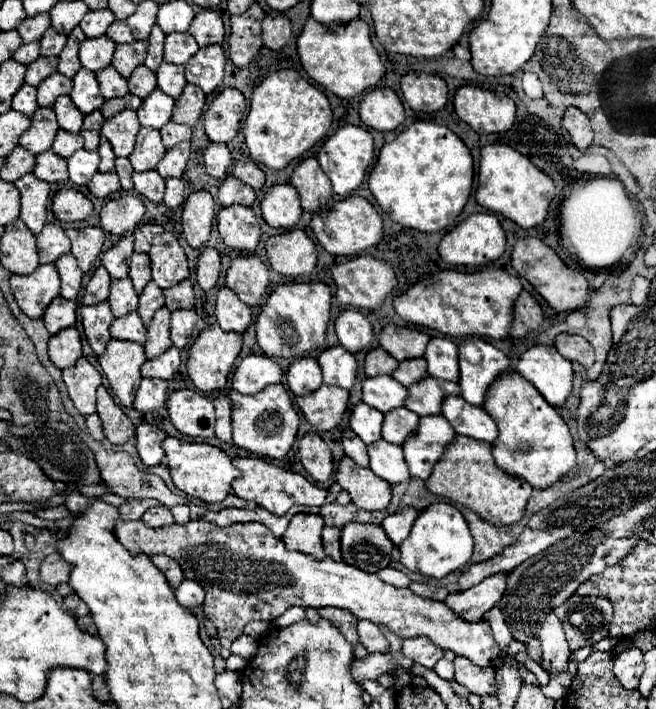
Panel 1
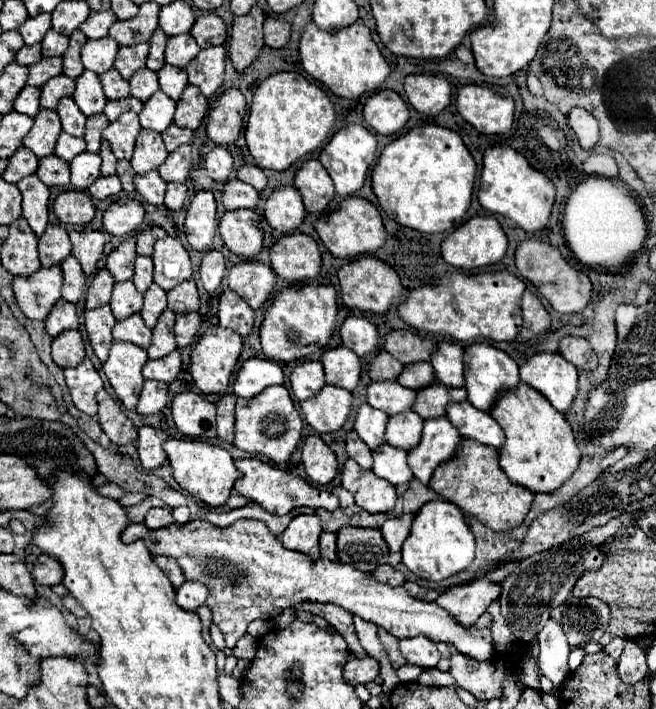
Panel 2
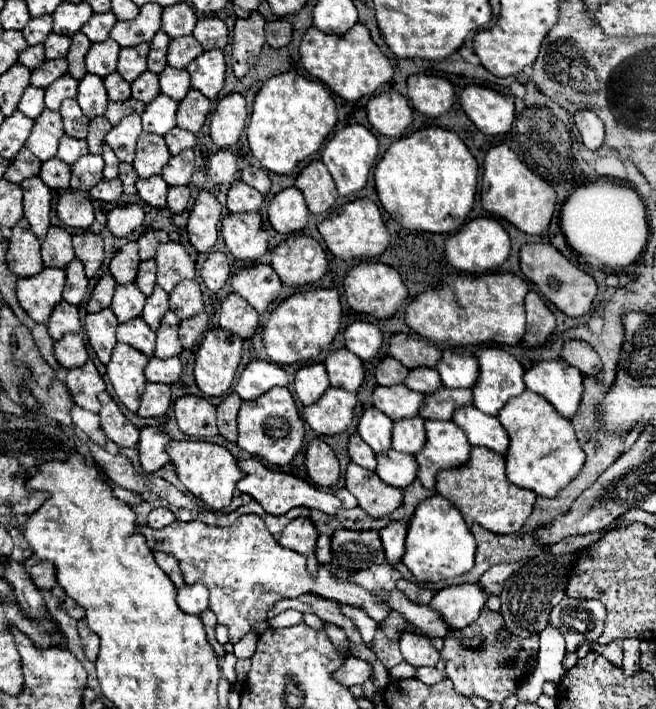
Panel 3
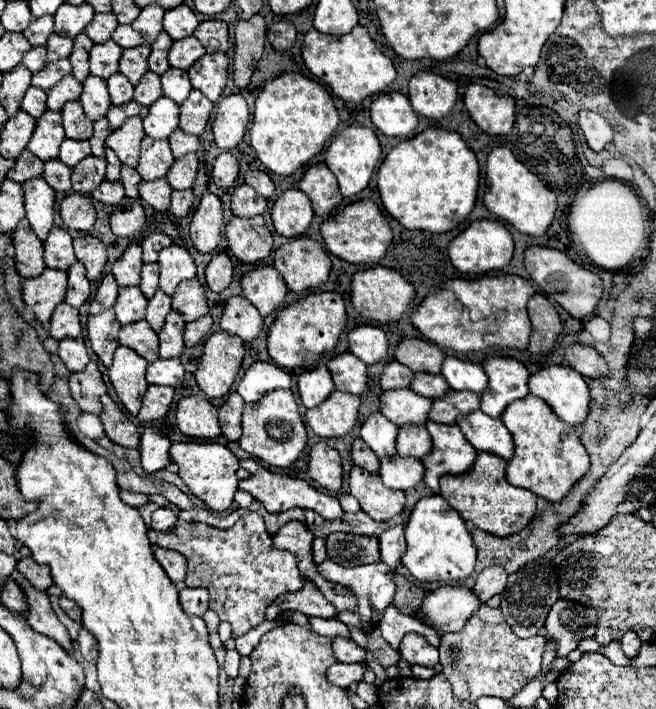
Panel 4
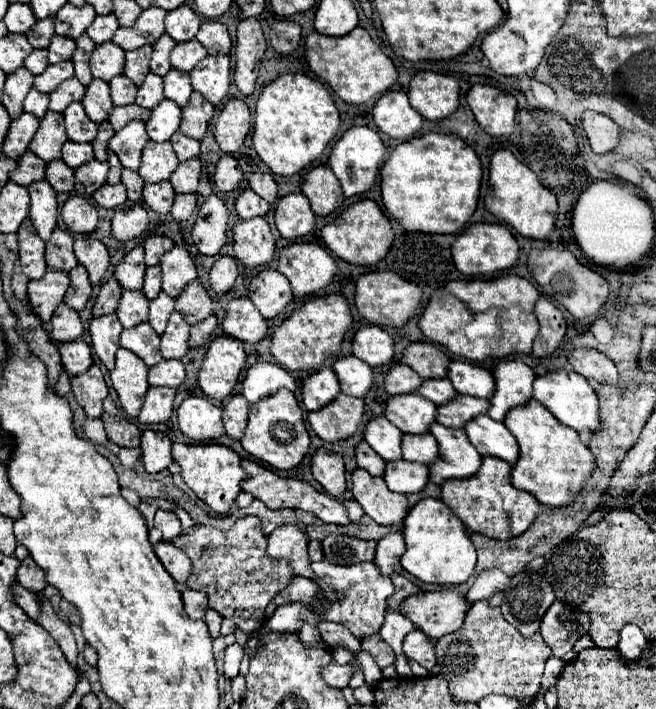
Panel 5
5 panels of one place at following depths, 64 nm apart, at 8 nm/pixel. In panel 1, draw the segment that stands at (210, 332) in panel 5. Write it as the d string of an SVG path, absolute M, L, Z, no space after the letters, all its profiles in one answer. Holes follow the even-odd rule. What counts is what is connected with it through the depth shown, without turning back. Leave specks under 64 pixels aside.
M192 308L176 310L170 318L170 338L176 348L184 348L190 340L190 334L196 324L196 312Z

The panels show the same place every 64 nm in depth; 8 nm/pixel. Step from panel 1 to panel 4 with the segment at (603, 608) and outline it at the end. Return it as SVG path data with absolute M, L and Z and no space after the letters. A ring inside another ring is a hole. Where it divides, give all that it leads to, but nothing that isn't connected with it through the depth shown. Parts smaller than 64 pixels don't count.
M560 598L550 608L544 630L548 636L554 638L558 654L564 658L578 646L580 640L594 638L596 620L598 620L596 608Z

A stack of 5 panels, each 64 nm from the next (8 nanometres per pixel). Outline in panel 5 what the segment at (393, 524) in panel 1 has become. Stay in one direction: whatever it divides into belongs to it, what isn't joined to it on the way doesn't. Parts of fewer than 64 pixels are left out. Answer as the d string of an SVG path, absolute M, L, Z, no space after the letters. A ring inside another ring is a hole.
M390 532L388 536L384 536L378 542L374 562L378 564L378 568L384 576L394 574L394 566L400 562L400 556L404 554L404 550L406 550L406 544L404 544L404 536L400 532Z

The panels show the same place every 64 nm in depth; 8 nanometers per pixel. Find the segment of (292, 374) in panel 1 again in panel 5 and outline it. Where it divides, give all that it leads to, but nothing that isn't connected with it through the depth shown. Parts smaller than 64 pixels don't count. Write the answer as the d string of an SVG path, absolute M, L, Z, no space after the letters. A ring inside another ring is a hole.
M322 366L302 380L302 402L308 410L320 410L328 400L334 400L338 392L340 384L330 366Z

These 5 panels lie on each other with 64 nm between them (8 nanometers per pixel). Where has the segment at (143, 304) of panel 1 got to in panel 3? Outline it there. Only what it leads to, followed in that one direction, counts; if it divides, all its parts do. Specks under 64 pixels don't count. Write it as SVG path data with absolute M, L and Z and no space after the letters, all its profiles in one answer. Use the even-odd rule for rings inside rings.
M156 286L154 292L148 296L146 300L146 306L144 306L144 312L142 312L142 318L146 320L146 324L156 330L160 326L160 320L164 316L164 312L168 310L168 294Z

